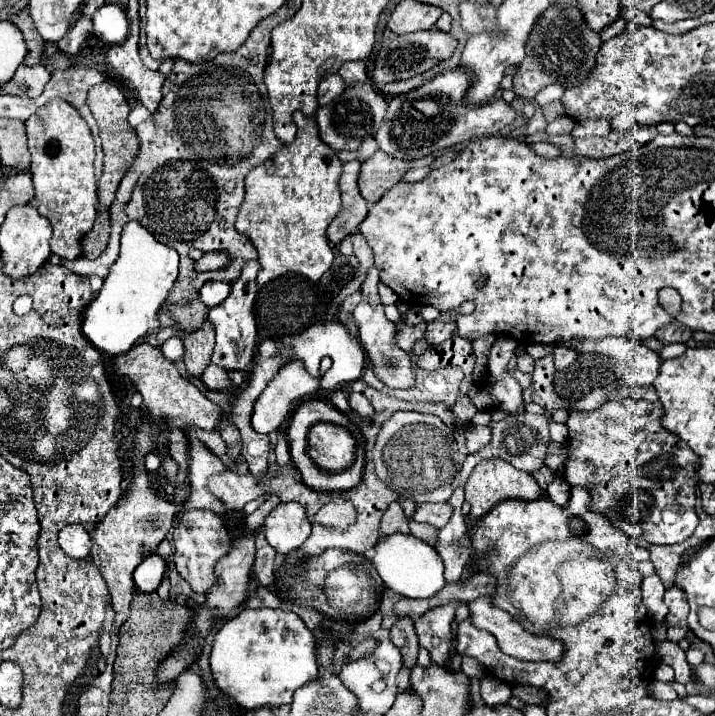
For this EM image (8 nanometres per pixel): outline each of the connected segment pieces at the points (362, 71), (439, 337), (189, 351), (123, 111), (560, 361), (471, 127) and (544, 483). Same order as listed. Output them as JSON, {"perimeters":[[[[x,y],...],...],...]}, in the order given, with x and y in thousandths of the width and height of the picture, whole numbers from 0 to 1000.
{"perimeters":[[[[485,85],[477,91],[477,96],[471,102],[480,108],[483,122],[502,119],[502,116],[510,116],[516,110],[513,108],[513,91],[508,85]]],[[[617,437],[611,448],[606,451],[597,451],[597,459],[594,459],[594,476],[608,485],[608,482],[617,482],[620,476],[625,476],[634,465],[636,465],[639,454],[636,454],[636,440],[631,437]]],[[[292,448],[284,451],[284,459],[262,468],[256,479],[259,479],[256,504],[259,504],[262,521],[267,521],[270,527],[281,527],[290,510],[295,507],[295,493],[301,482],[301,462],[295,451]]],[[[138,116],[133,122],[124,124],[124,133],[122,133],[122,147],[141,180],[141,197],[144,197],[144,214],[147,214],[147,228],[144,228],[144,244],[138,250],[138,286],[136,286],[136,306],[133,306],[133,314],[130,314],[130,334],[141,337],[144,342],[150,342],[150,331],[152,331],[152,320],[155,320],[155,311],[152,311],[152,286],[158,284],[161,278],[161,267],[166,261],[166,253],[172,250],[172,244],[178,242],[178,236],[183,233],[192,211],[194,211],[194,191],[189,186],[189,180],[178,172],[178,161],[180,161],[180,144],[172,133],[172,127],[161,119],[152,119],[152,116]]],[[[779,482],[779,485],[773,487],[773,496],[776,496],[776,513],[779,513],[779,515],[796,513],[796,510],[807,501],[807,490],[793,487],[793,485],[785,485],[785,482]]],[[[645,94],[622,99],[580,127],[555,133],[544,141],[541,163],[524,189],[530,208],[552,222],[589,222],[600,214],[650,200],[664,191],[692,189],[720,166],[720,155],[703,138],[690,138],[678,147],[653,147],[650,130],[656,124],[656,102]]],[[[757,654],[744,661],[745,668],[758,684],[764,684],[766,677],[775,670],[776,665],[768,654]]]]}

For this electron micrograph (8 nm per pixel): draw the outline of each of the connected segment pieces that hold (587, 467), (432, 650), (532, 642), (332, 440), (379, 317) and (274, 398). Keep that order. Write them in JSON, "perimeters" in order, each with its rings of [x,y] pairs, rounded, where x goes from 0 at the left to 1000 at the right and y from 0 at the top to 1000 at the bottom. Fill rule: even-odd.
{"perimeters":[[[[869,554],[849,560],[832,574],[799,574],[793,585],[793,641],[787,669],[799,680],[818,680],[827,689],[827,714],[849,722],[849,728],[869,739],[883,753],[902,753],[905,758],[941,761],[969,747],[978,725],[972,716],[972,633],[944,608],[927,602],[922,582],[927,580],[922,560],[885,560]]],[[[631,839],[620,848],[608,848],[592,862],[580,862],[580,884],[586,892],[586,904],[600,909],[600,918],[606,926],[620,929],[628,920],[631,904],[634,904],[634,881],[631,870],[636,862],[636,848],[642,839]]],[[[670,834],[670,837],[659,839],[656,842],[656,853],[659,853],[662,870],[670,878],[678,878],[687,887],[692,887],[701,909],[715,915],[715,918],[723,918],[723,920],[731,920],[731,923],[765,923],[765,920],[776,923],[782,915],[787,915],[787,898],[785,895],[776,895],[771,890],[754,890],[754,887],[737,884],[720,865],[715,865],[712,856],[706,856],[698,848],[690,848],[684,834]]],[[[441,591],[429,608],[429,635],[446,655],[474,661],[497,641],[497,613],[483,596]]],[[[522,372],[515,378],[508,398],[505,398],[508,418],[505,418],[505,423],[497,429],[494,443],[499,446],[499,454],[502,454],[502,473],[505,473],[505,482],[513,487],[516,501],[519,501],[522,510],[524,510],[524,513],[522,513],[524,524],[527,524],[536,535],[541,535],[544,541],[566,543],[566,541],[575,541],[575,538],[580,535],[578,510],[575,510],[572,493],[566,493],[564,487],[558,487],[558,485],[552,482],[552,451],[541,448],[541,443],[538,443],[538,437],[536,437],[536,426],[533,426],[533,420],[530,420],[530,394],[530,378]]],[[[418,504],[399,510],[357,560],[351,596],[359,605],[387,602],[393,591],[404,582],[407,568],[443,543],[446,529],[432,524]]]]}

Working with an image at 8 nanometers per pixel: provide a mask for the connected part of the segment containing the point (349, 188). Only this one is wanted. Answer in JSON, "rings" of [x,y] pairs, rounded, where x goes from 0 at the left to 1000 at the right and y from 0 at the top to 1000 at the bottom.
{"rings":[[[488,225],[480,230],[480,242],[474,247],[477,295],[457,317],[457,331],[460,331],[463,342],[474,342],[513,303],[513,281],[508,281],[508,275],[499,264],[502,236],[505,236],[502,225]]]}

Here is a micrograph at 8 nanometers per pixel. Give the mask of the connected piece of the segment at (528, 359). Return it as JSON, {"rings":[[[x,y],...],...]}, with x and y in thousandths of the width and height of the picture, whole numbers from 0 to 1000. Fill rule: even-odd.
{"rings":[[[726,493],[723,496],[723,515],[731,518],[731,521],[743,521],[745,518],[745,510],[748,510],[748,501],[740,496],[740,493]]]}

